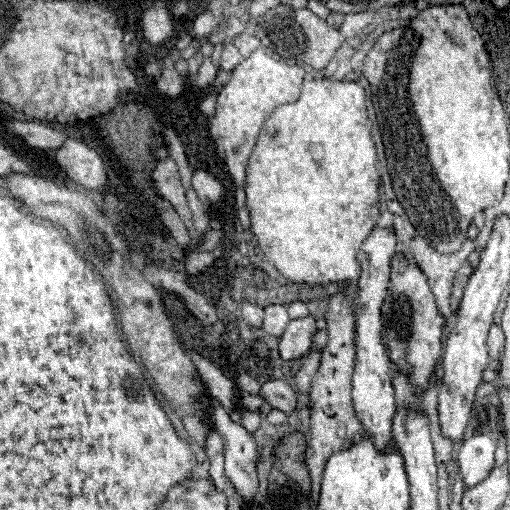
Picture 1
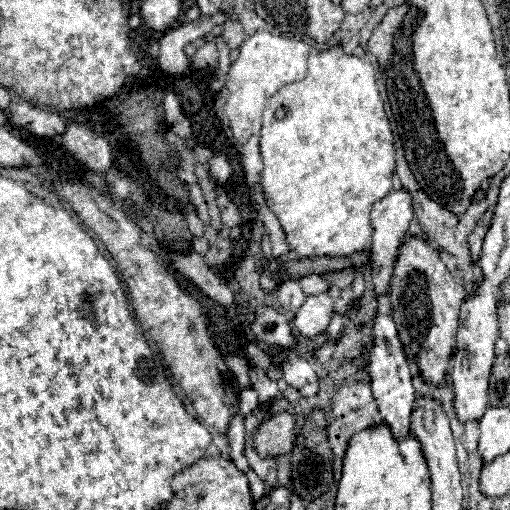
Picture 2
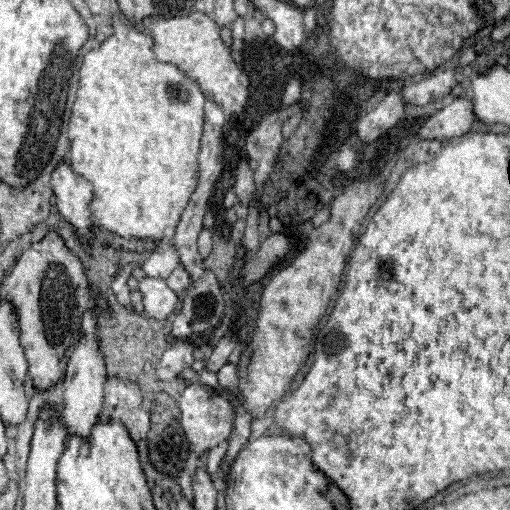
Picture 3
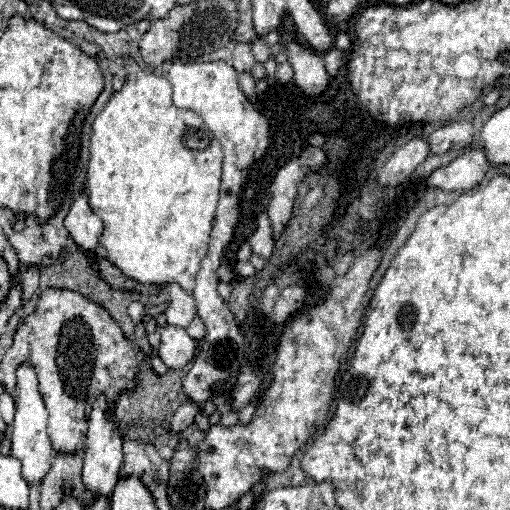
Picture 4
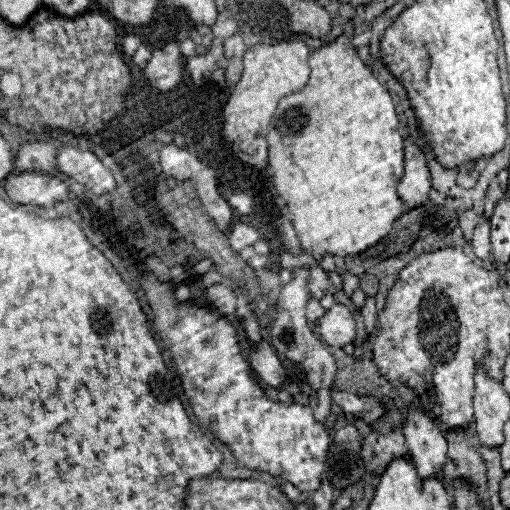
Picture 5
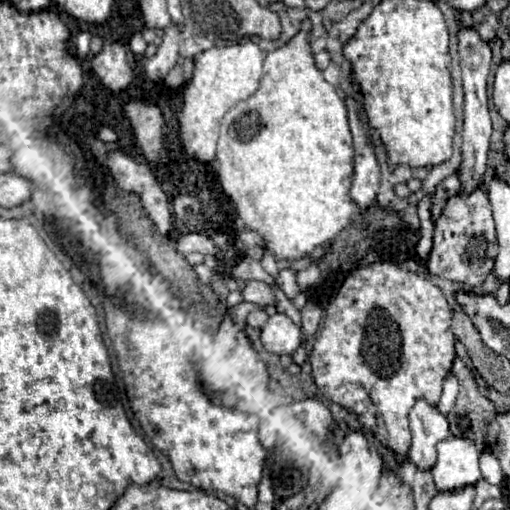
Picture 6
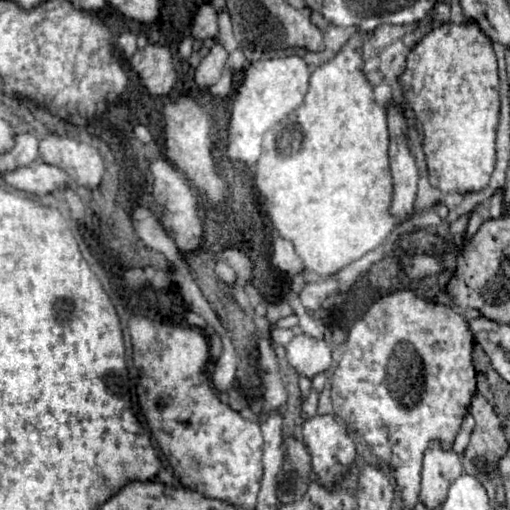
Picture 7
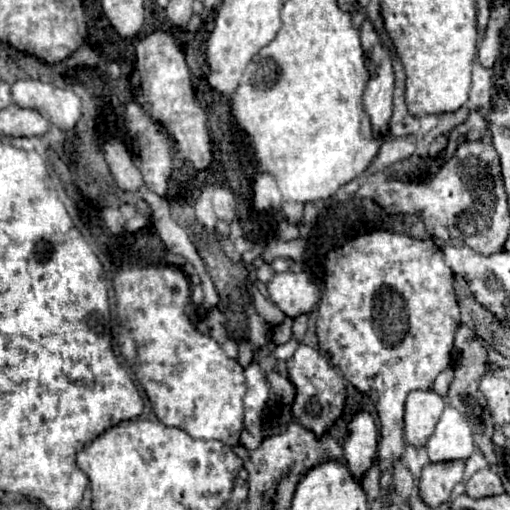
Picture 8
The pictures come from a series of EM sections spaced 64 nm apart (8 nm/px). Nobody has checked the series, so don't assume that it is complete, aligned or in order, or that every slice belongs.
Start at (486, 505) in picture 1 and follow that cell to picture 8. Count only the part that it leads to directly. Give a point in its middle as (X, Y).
(439, 479)

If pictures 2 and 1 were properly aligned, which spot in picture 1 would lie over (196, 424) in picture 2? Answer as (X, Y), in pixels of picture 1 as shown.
(177, 442)

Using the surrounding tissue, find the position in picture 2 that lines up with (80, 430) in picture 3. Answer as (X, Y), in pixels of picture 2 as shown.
(400, 441)

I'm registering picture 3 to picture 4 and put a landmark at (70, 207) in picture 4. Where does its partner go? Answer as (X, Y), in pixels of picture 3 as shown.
(50, 158)

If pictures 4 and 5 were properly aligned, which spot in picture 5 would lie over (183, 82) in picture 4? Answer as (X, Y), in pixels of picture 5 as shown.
(294, 65)

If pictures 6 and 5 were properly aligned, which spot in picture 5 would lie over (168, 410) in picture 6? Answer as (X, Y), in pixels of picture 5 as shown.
(223, 399)

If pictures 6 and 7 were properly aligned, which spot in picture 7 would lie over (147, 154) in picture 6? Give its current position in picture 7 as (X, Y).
(185, 163)

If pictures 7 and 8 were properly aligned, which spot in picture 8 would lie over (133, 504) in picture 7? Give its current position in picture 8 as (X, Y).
(119, 447)

